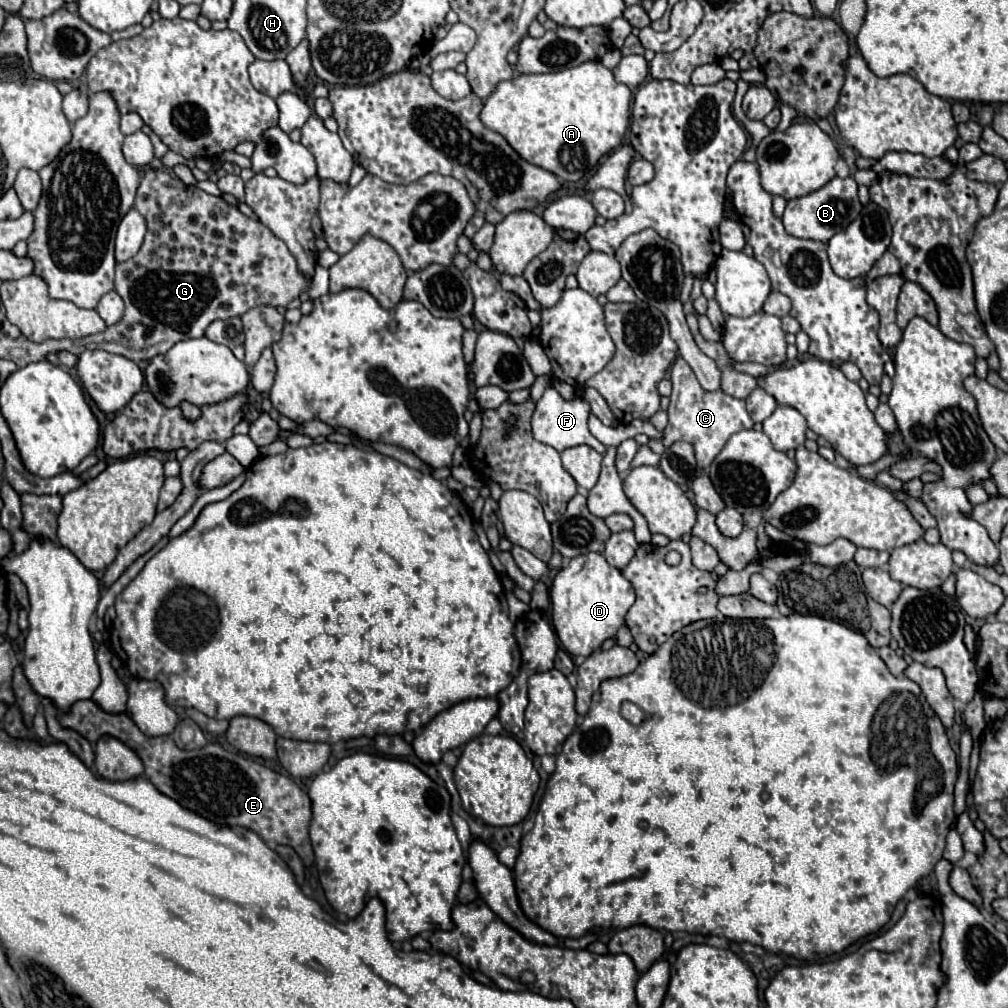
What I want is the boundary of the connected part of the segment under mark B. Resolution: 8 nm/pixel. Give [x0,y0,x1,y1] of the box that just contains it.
[783,178,861,242]

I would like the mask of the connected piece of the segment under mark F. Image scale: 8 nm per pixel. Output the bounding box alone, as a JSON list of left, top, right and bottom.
[531,386,605,454]

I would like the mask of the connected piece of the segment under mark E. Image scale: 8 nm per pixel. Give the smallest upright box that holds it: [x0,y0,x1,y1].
[59,700,313,866]

